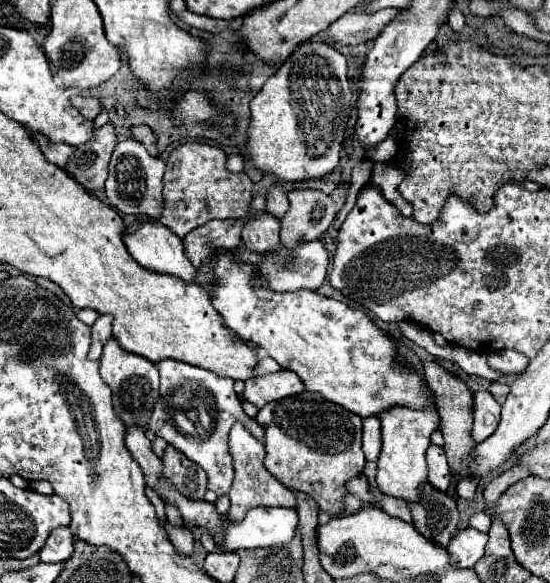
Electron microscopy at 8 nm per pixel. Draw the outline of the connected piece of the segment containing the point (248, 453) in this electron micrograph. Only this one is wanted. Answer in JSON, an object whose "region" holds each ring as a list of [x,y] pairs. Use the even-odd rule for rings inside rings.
{"region":[[[235,424],[229,432],[229,450],[231,450],[231,456],[233,456],[233,468],[235,468],[235,478],[233,478],[233,484],[231,484],[231,490],[229,490],[229,498],[231,498],[229,518],[233,522],[241,522],[243,514],[247,514],[247,510],[257,508],[257,506],[293,506],[295,504],[293,492],[289,492],[263,466],[265,446],[261,442],[257,442],[251,436],[251,432],[247,432],[241,424]]]}

